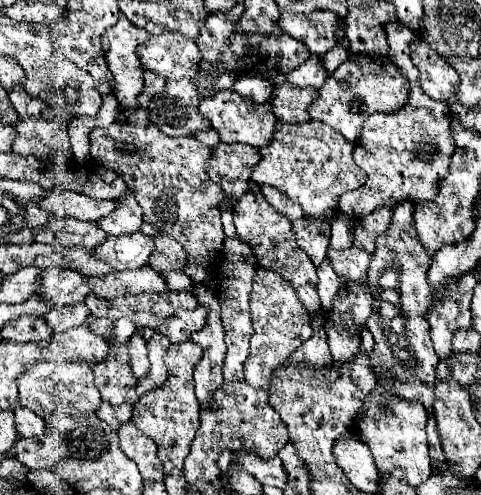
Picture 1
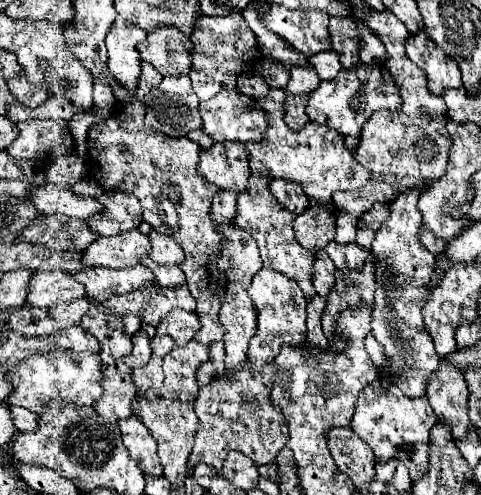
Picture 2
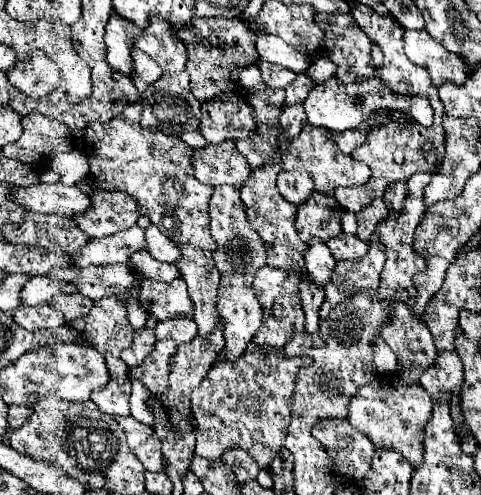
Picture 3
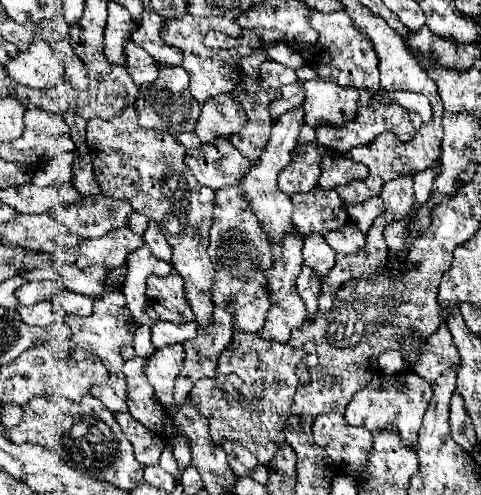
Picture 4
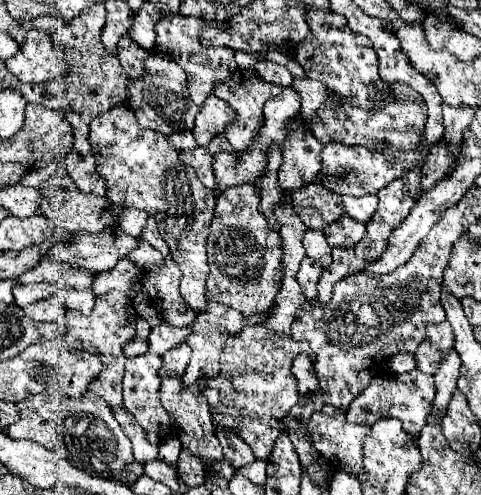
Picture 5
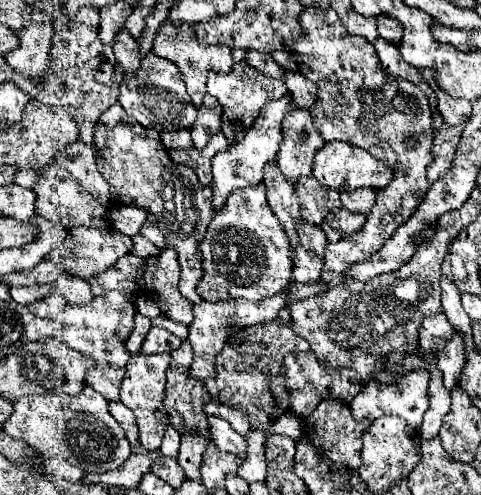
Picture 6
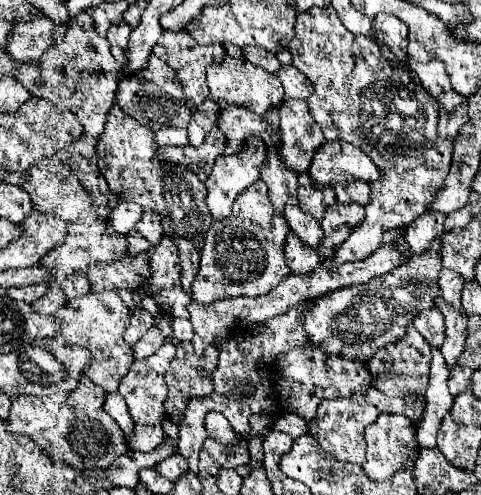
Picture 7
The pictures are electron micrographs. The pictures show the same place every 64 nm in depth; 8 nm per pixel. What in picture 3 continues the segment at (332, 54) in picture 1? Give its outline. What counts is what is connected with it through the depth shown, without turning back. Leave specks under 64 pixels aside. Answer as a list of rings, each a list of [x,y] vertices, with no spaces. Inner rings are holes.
[[[318,58],[308,66],[306,74],[316,82],[324,82],[336,74],[336,66],[328,58]]]

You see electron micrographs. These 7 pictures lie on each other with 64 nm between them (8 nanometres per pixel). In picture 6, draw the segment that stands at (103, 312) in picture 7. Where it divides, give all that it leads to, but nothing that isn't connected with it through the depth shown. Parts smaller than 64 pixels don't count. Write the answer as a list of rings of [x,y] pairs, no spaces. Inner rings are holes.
[[[106,292],[102,296],[96,296],[86,306],[66,304],[64,312],[60,312],[51,320],[61,323],[49,323],[47,326],[48,336],[62,338],[70,348],[76,348],[84,354],[90,354],[96,360],[96,366],[86,372],[88,386],[96,388],[106,400],[118,400],[120,384],[126,374],[126,364],[130,360],[130,352],[126,348],[126,338],[132,332],[132,320],[134,320],[134,304],[130,300],[124,300],[120,292]]]

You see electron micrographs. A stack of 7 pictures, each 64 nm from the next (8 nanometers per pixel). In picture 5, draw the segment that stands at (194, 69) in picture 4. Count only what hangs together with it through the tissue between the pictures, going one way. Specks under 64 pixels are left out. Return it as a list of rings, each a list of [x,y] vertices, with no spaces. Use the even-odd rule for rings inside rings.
[[[164,16],[158,24],[156,24],[156,50],[162,54],[170,54],[174,62],[178,62],[188,78],[188,92],[190,98],[196,106],[202,104],[202,100],[210,94],[212,84],[218,84],[218,80],[228,80],[228,76],[232,76],[232,72],[238,68],[234,62],[234,50],[220,46],[220,48],[204,48],[198,42],[198,30],[204,28],[204,24],[210,24],[223,30],[228,25],[220,21],[194,20],[194,18],[186,18],[186,16]]]

